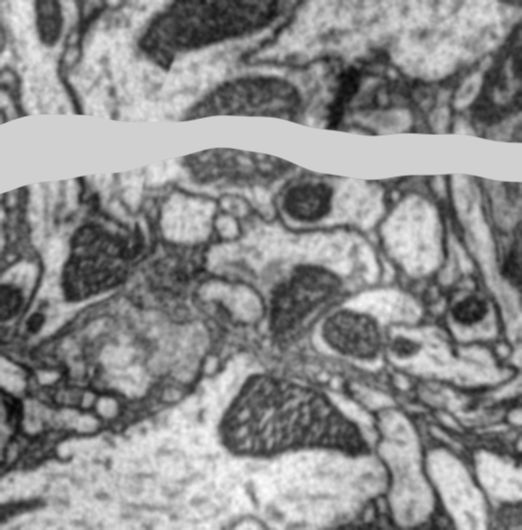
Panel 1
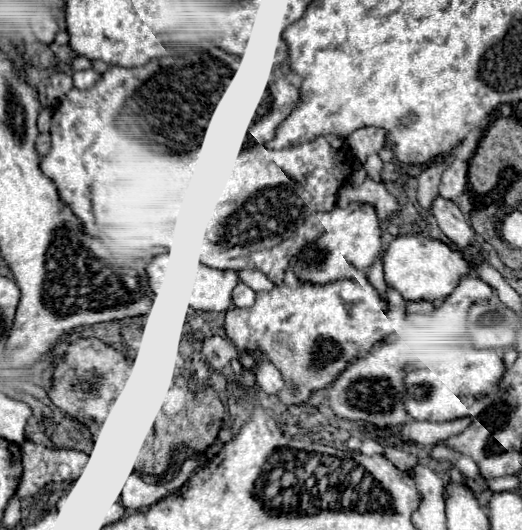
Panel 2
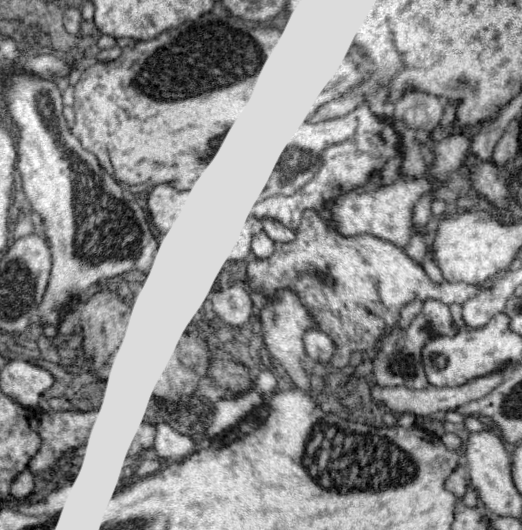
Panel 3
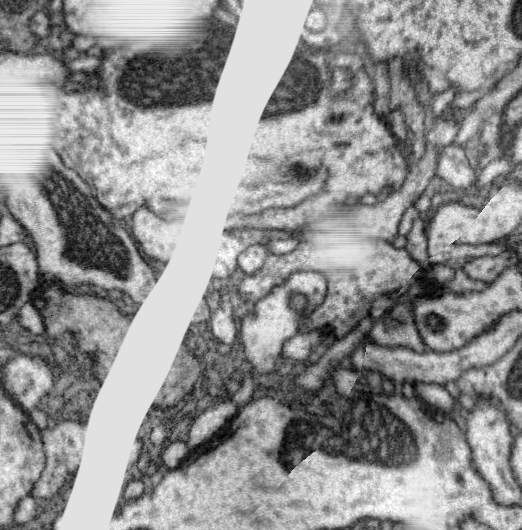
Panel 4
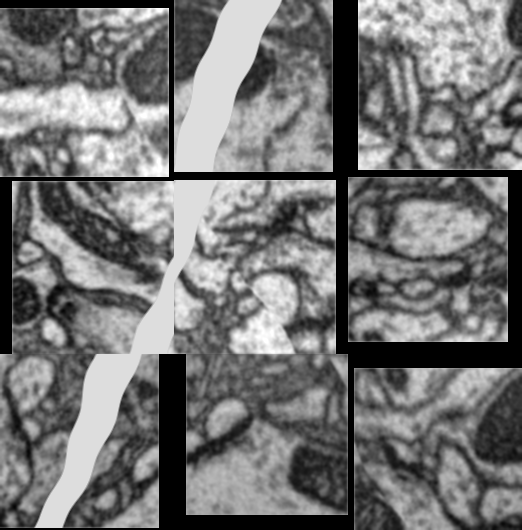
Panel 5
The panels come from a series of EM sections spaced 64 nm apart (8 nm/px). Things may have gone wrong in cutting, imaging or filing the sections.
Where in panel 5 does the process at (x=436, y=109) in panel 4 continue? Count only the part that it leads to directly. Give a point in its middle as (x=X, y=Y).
(x=446, y=95)

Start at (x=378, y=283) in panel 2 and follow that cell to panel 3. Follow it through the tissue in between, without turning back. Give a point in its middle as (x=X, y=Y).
(x=416, y=250)

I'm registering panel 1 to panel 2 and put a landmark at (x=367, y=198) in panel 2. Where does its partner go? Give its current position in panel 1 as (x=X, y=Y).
(x=374, y=119)

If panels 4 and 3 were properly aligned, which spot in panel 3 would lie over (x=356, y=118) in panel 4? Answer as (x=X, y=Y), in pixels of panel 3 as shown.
(x=356, y=110)

